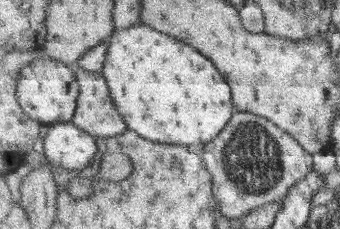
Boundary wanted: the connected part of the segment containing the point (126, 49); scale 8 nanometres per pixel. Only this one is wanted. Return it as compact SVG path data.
M142 22L115 30L102 71L127 127L151 142L205 145L222 132L236 111L231 85L211 58Z

